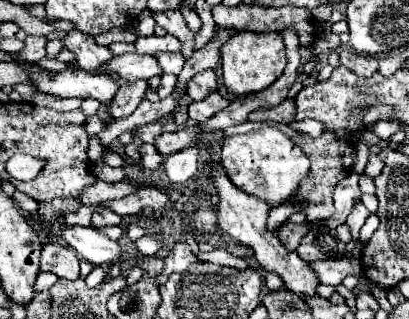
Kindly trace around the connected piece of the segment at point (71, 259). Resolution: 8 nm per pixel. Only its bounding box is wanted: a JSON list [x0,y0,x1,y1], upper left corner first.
[40,243,80,279]

